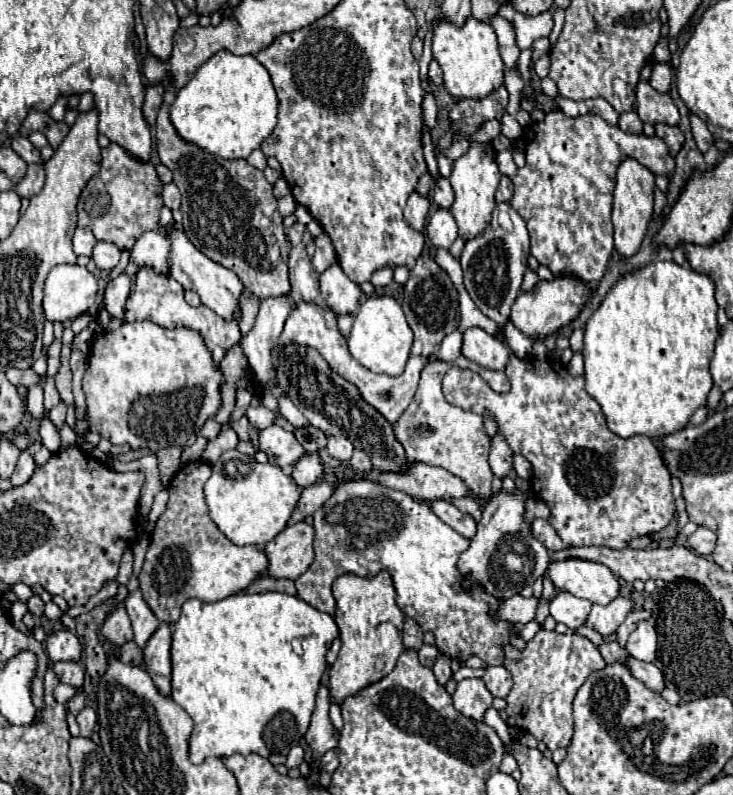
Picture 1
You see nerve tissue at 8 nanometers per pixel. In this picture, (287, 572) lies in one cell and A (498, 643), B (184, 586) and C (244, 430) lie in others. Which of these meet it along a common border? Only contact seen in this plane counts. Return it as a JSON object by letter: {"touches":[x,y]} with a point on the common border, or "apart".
{"A":{"touches":[313,552]},"B":{"touches":[267,560]},"C":"apart"}

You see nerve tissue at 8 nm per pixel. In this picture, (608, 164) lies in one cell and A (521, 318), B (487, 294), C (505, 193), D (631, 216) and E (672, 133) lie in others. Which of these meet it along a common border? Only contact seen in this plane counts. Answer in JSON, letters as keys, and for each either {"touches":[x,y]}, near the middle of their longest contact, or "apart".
{"A":{"touches":[575,278]},"B":{"touches":[525,224]},"C":{"touches":[513,189]},"D":{"touches":[614,188]},"E":{"touches":[666,144]}}

